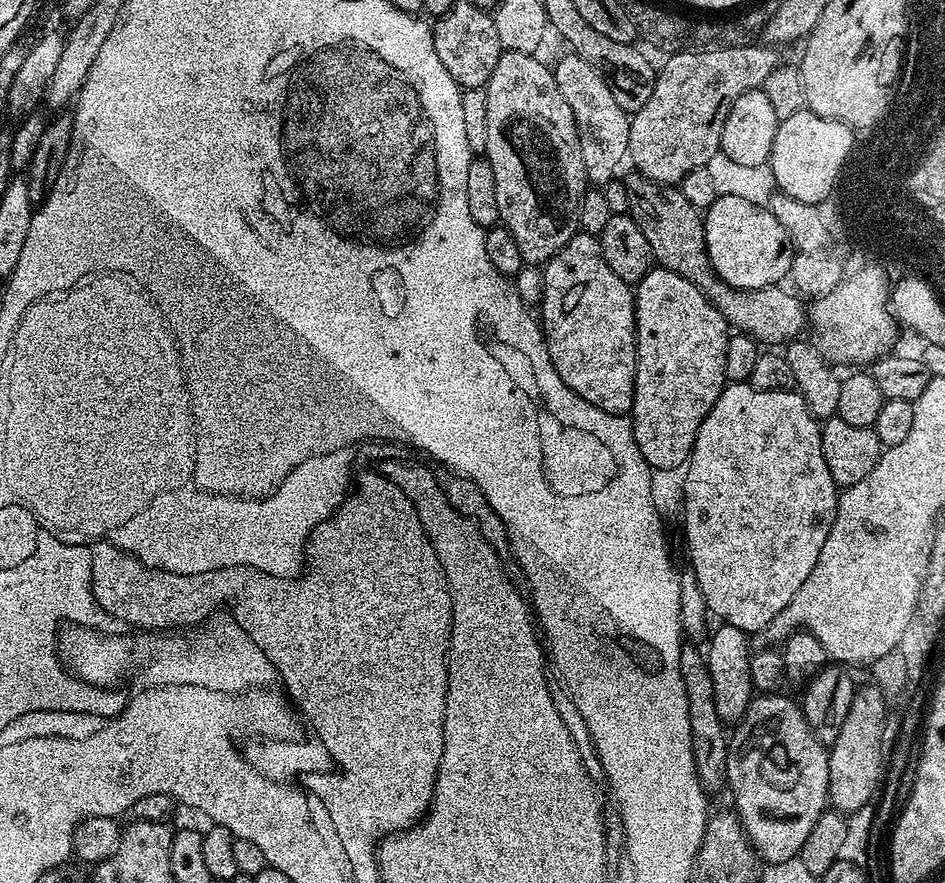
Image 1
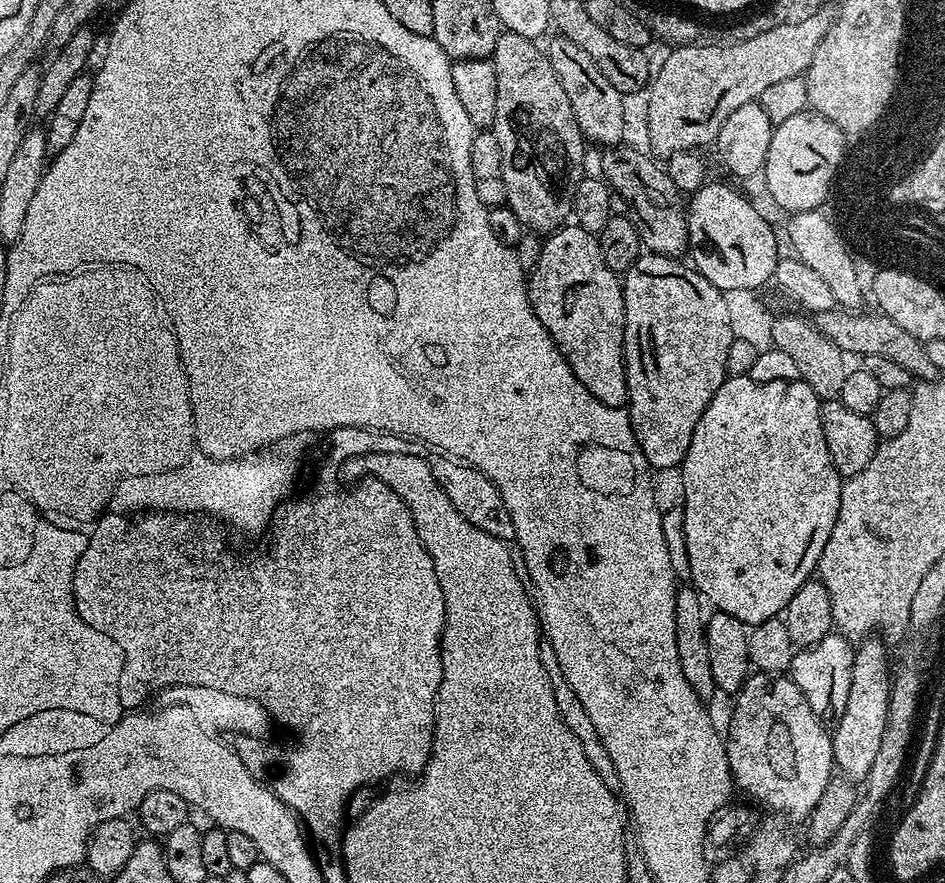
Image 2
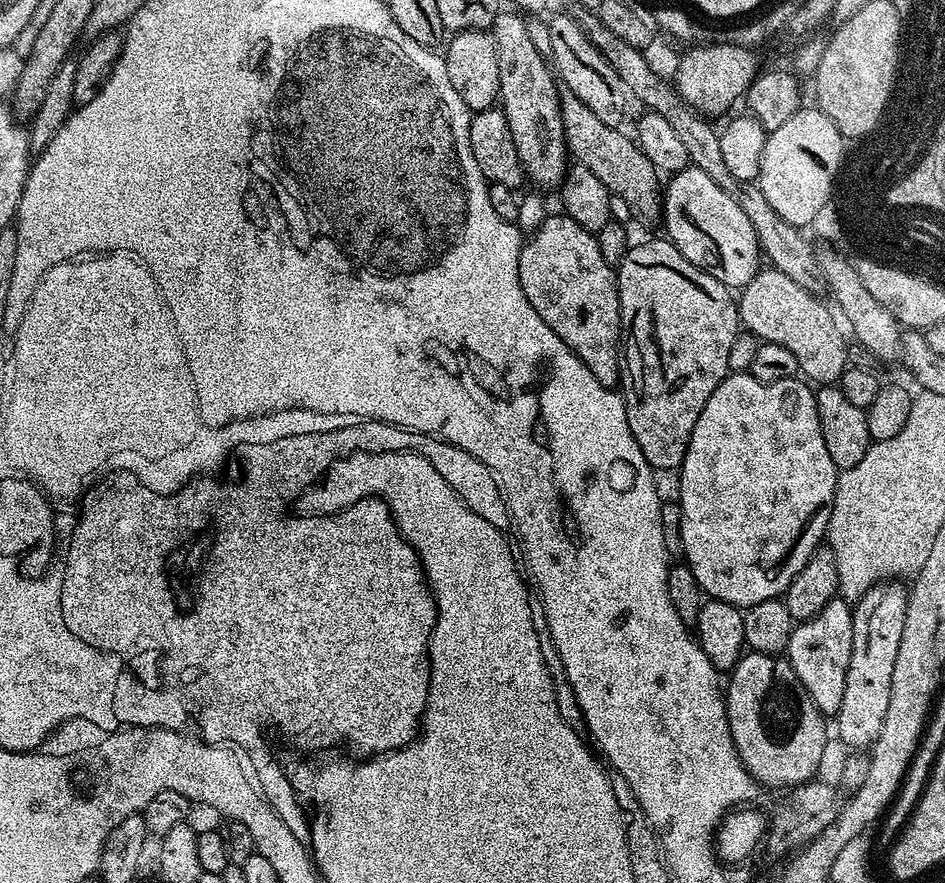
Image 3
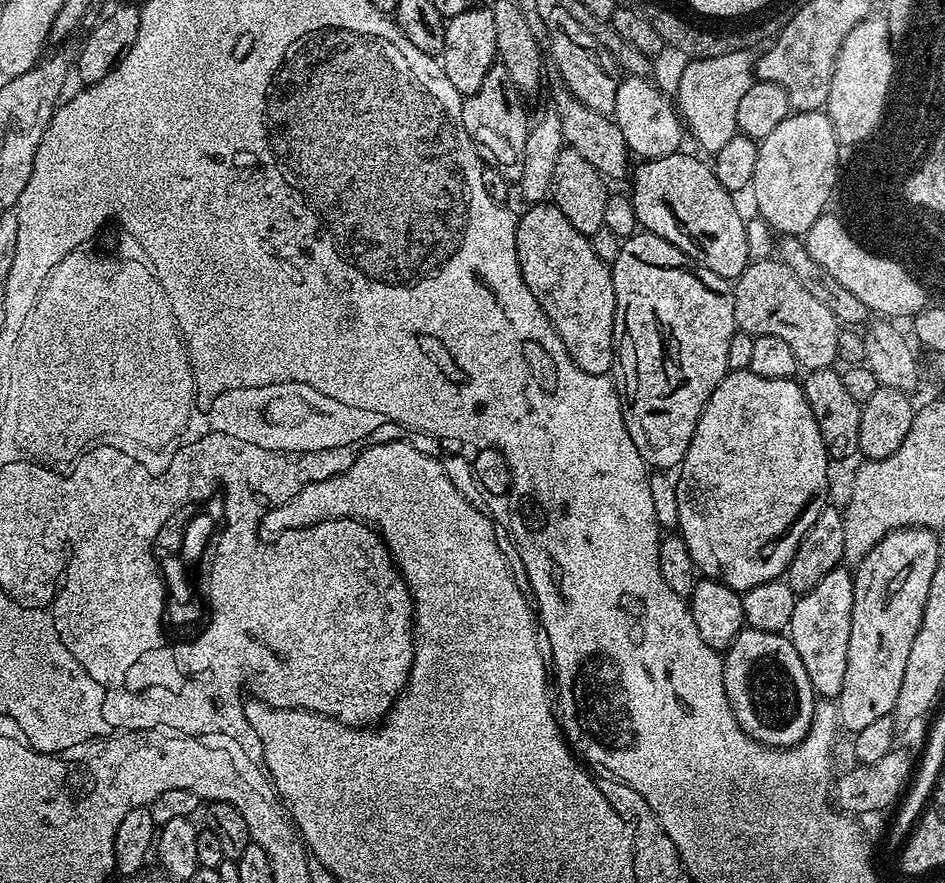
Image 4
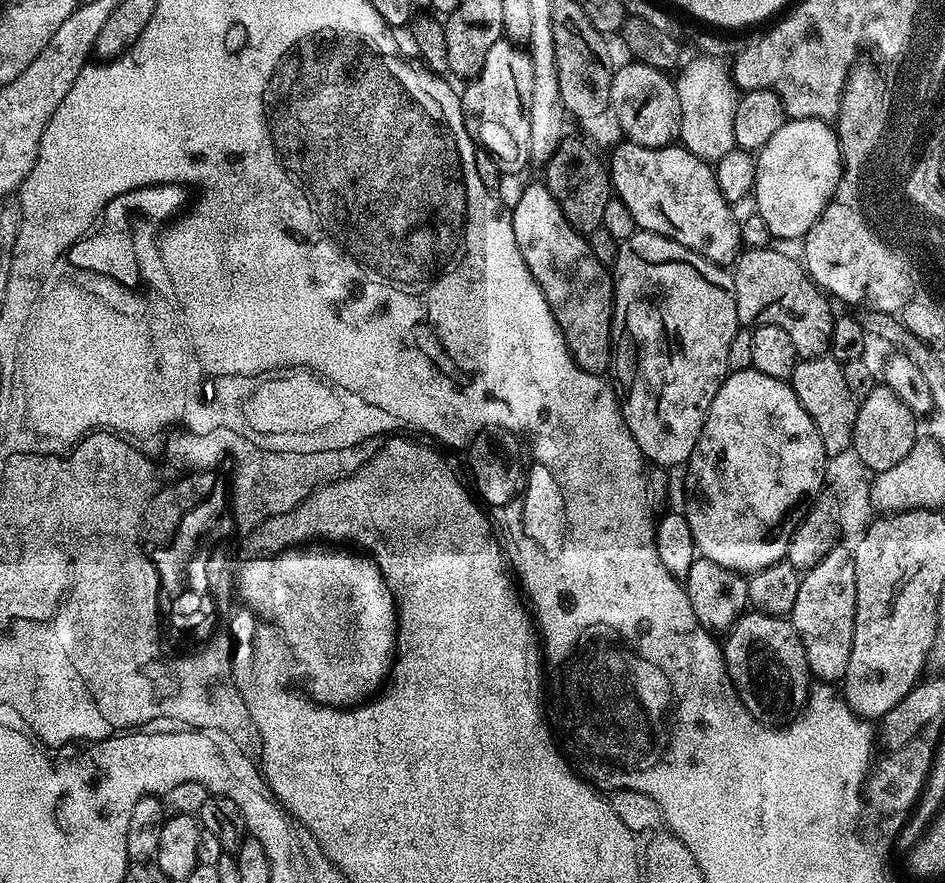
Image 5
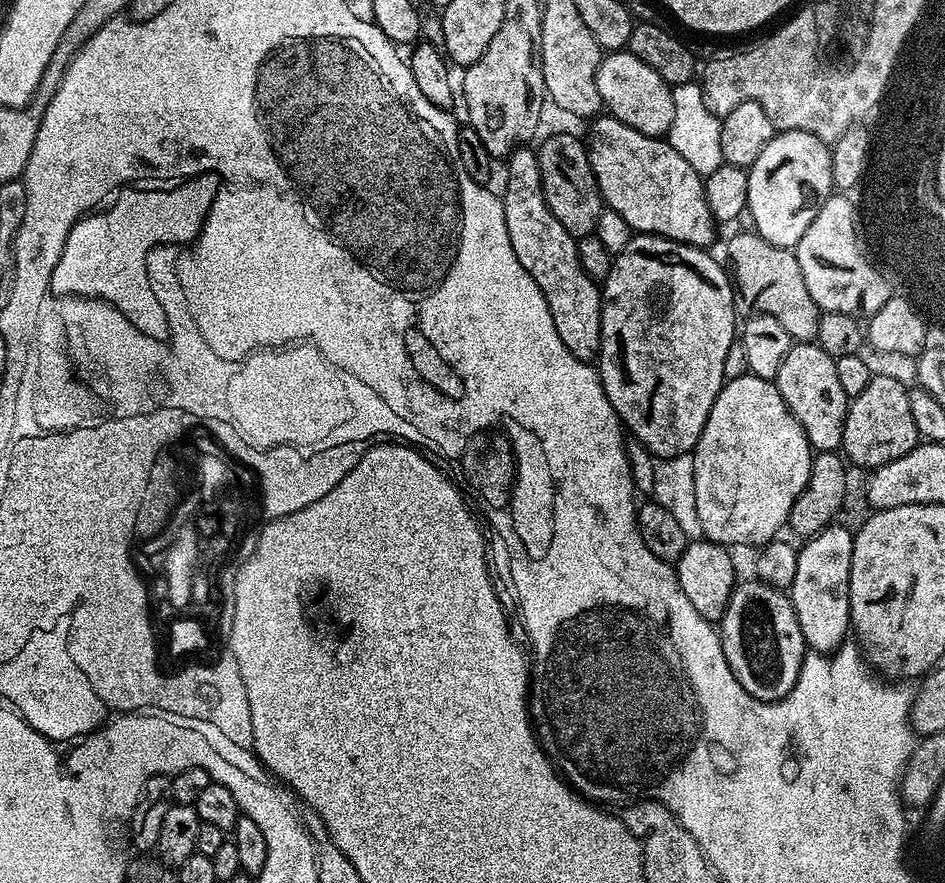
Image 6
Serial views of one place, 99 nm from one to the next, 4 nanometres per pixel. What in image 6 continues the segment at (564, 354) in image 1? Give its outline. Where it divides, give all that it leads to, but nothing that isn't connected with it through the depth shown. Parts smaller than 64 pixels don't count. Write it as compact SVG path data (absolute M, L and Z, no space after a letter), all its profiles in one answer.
M521 146L508 153L508 177L504 180L504 213L506 214L506 230L510 234L510 246L514 246L514 254L518 262L534 278L538 290L546 298L550 306L550 318L554 318L554 330L558 330L558 338L562 338L562 346L574 354L579 360L595 361L600 355L600 339L602 338L602 314L600 313L600 301L602 288L597 281L592 280L582 270L580 250L577 237L568 233L566 226L554 218L550 206L544 197L542 190L542 178L540 177L540 157L537 149L532 146Z

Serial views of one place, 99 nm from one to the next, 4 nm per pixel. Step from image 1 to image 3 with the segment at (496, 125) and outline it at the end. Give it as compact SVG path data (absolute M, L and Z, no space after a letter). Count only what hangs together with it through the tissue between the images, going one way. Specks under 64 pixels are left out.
M501 10L494 18L490 31L498 54L498 104L510 126L510 138L514 138L518 162L525 177L533 180L537 189L559 189L570 167L570 153L565 144L558 82L553 69L534 46L527 29L527 19L519 11Z

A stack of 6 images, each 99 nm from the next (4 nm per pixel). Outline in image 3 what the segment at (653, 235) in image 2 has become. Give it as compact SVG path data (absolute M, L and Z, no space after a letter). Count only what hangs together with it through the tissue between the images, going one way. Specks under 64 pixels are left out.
M559 83L557 88L559 90L560 117L563 120L565 144L568 145L571 157L577 163L593 171L593 173L601 179L602 184L606 186L609 192L625 199L635 219L656 219L657 221L661 217L663 207L662 182L660 184L658 180L660 179L660 174L656 171L653 163L642 154L635 139L631 135L626 136L624 133L620 132L622 131L621 129L602 122L597 114L590 110L590 108L565 84Z

